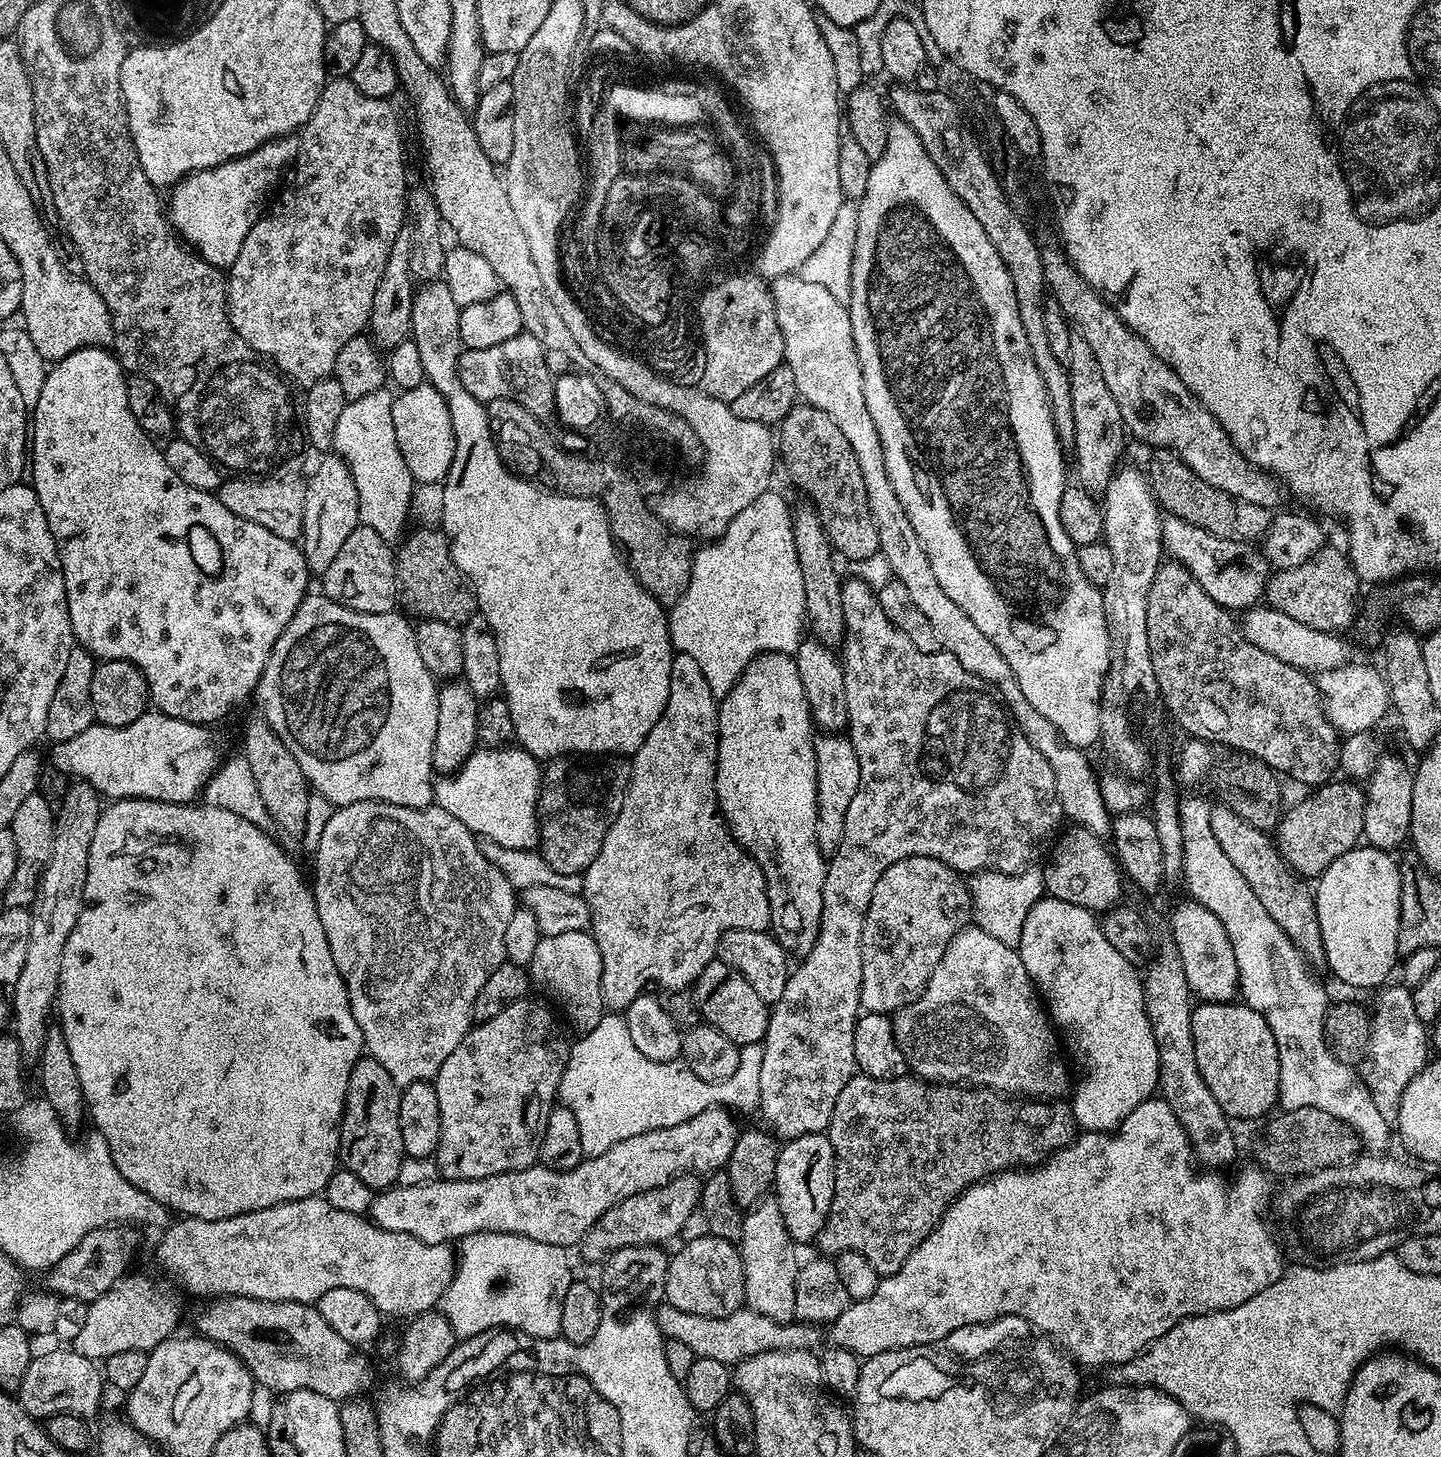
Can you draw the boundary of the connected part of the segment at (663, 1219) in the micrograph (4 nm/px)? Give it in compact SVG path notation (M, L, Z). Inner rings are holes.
M685 1174L675 1176L670 1182L666 1182L662 1186L658 1186L654 1190L646 1190L642 1194L634 1194L630 1198L626 1198L622 1202L618 1202L614 1206L610 1206L610 1210L606 1210L606 1214L602 1214L592 1224L587 1225L586 1231L583 1233L584 1241L580 1244L580 1252L588 1260L599 1260L604 1262L611 1257L612 1253L624 1247L638 1247L640 1245L657 1245L664 1246L667 1240L672 1240L684 1227L688 1224L688 1219L693 1215L697 1215L700 1207L700 1189L702 1180L699 1175Z

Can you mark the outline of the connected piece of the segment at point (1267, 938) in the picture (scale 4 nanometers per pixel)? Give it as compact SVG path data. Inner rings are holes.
M1192 796L1189 800L1181 799L1179 808L1184 851L1182 880L1188 883L1187 895L1222 922L1237 958L1239 995L1243 1003L1266 1018L1274 1034L1280 1063L1279 1107L1290 1112L1299 1108L1322 1110L1348 1125L1369 1153L1383 1153L1390 1124L1374 1106L1359 1071L1338 1062L1324 1041L1324 1016L1330 999L1308 977L1309 965L1294 942L1290 942L1278 922L1266 914L1266 906L1258 902L1250 882L1238 874L1222 846L1218 846L1214 830L1210 830L1213 805L1200 796Z

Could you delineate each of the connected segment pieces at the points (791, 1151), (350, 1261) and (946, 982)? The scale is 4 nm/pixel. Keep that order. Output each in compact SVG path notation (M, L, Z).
M811 1132L787 1141L781 1147L776 1163L774 1199L782 1210L782 1222L790 1230L790 1238L804 1246L807 1240L815 1241L828 1217L830 1202L834 1198L836 1159L824 1132Z
M319 1195L291 1200L279 1206L270 1206L246 1214L221 1220L180 1218L163 1229L164 1237L156 1248L160 1264L176 1276L184 1288L196 1296L223 1298L241 1296L251 1300L285 1300L315 1305L326 1290L358 1290L374 1302L385 1317L413 1318L432 1312L443 1301L446 1290L456 1277L458 1256L448 1244L427 1244L410 1234L382 1230L371 1219L346 1214L332 1208L330 1202Z
M975 926L961 928L960 933L950 942L950 946L946 946L946 954L942 954L938 966L934 966L934 974L930 974L930 978L924 987L924 993L914 1003L908 1004L905 1008L895 1013L891 1017L891 1021L894 1038L906 1058L909 1069L921 1080L937 1084L958 1084L961 1086L990 1088L994 1092L1011 1094L1016 1098L1059 1100L1069 1095L1070 1080L1068 1084L1068 1068L1064 1065L1065 1057L1062 1055L1062 1052L1062 1057L1060 1057L1060 1052L1056 1049L1056 1040L1058 1044L1057 1033L1054 1031L1054 1025L1046 1011L1045 1005L1042 1003L1041 997L1037 993L1030 974L1026 974L1026 966L1022 962L1019 951L1013 945L1006 942L998 942L998 938L986 934L986 930Z

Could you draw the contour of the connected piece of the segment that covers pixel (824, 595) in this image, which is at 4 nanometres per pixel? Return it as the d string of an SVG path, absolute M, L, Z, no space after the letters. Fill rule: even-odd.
M804 502L801 503L801 508L798 507L792 513L792 529L794 530L794 550L798 550L798 566L802 570L802 590L806 590L806 606L804 607L804 614L807 620L807 623L810 625L810 632L812 628L811 635L815 637L815 639L820 640L824 644L829 646L836 646L841 643L844 639L844 623L842 622L842 590L840 589L842 583L842 575L840 576L840 572L836 569L836 564L832 561L832 556L834 557L834 549L832 547L832 543L828 540L828 535L822 530L822 526L820 525L820 519L816 516L816 509L812 507L811 504Z

